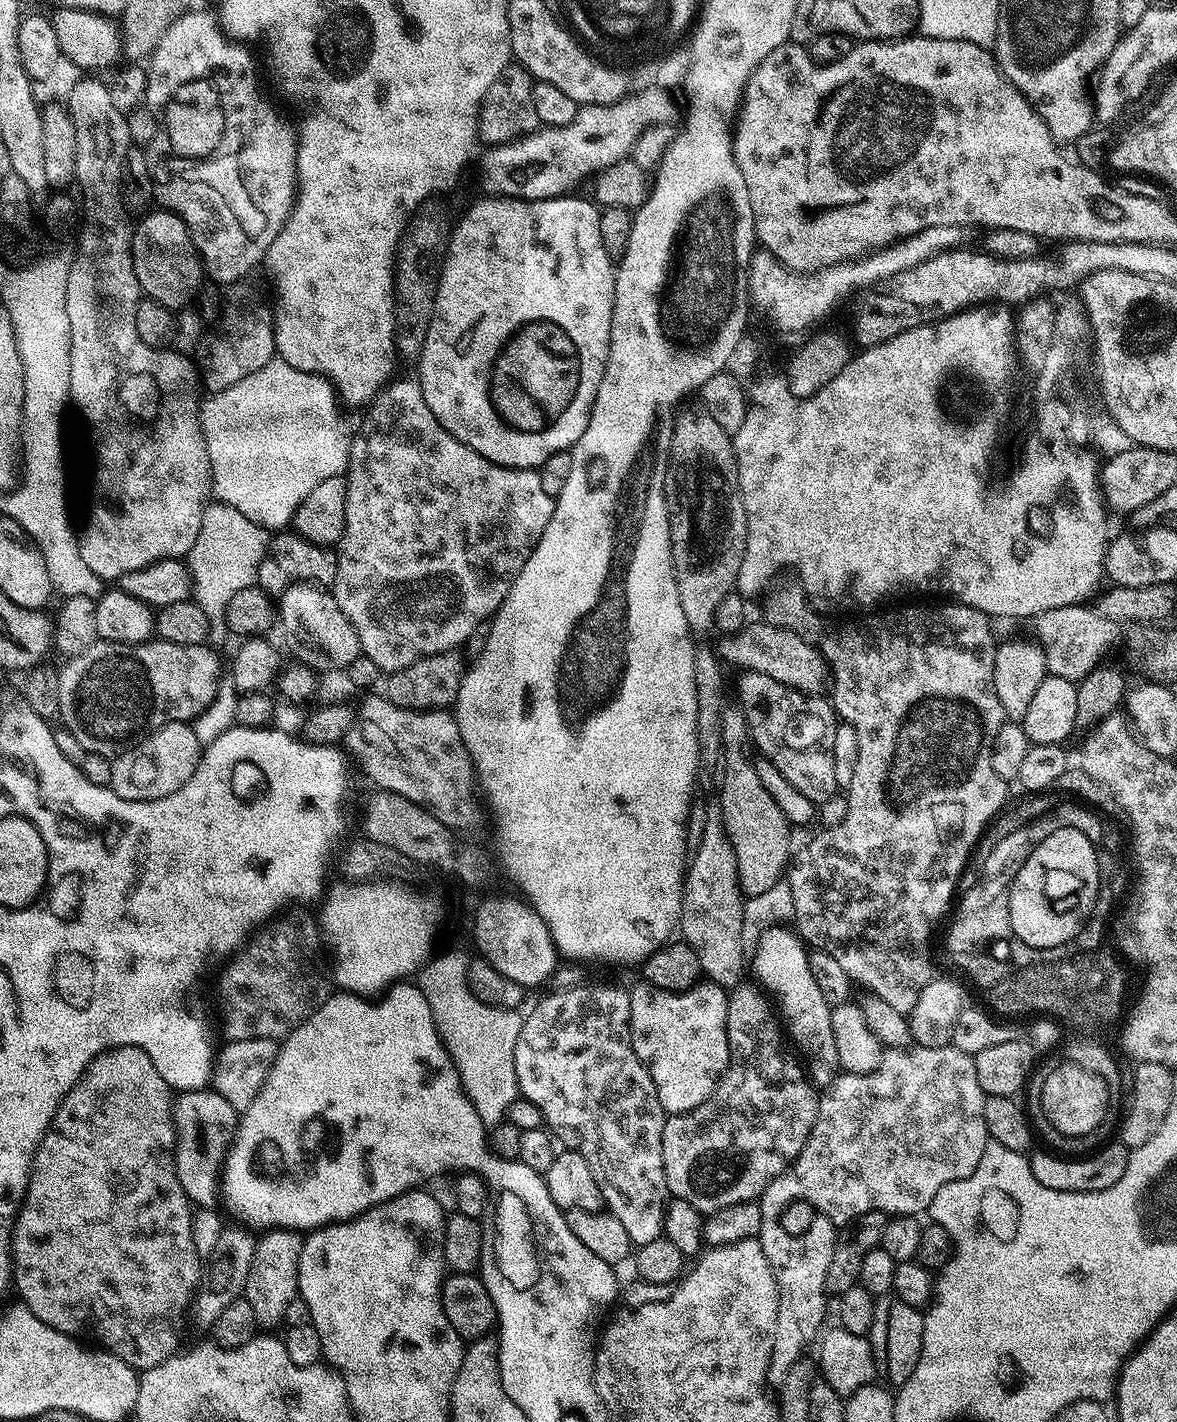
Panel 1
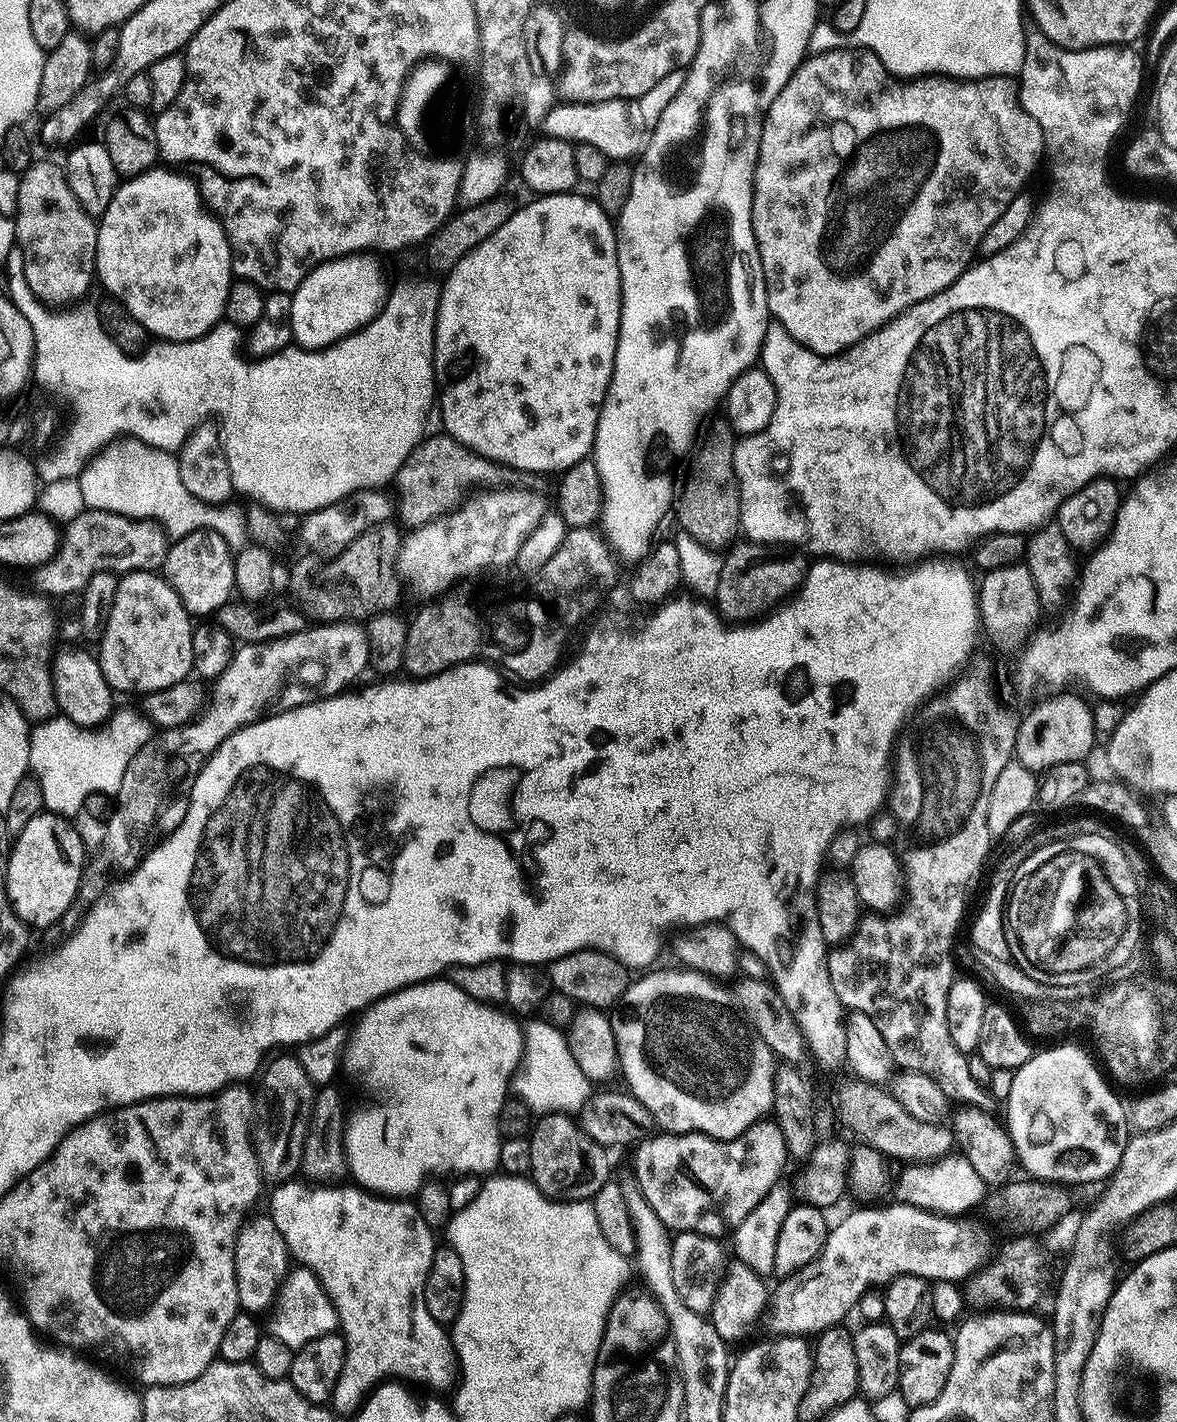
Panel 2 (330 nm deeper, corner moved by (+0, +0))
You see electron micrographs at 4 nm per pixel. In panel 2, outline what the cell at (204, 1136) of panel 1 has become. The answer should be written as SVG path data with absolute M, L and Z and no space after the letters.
M253 1215L240 1225L234 1246L234 1270L240 1307L245 1312L260 1314L273 1300L281 1281L290 1271L290 1253L282 1234L278 1234L278 1226L274 1226L271 1215Z

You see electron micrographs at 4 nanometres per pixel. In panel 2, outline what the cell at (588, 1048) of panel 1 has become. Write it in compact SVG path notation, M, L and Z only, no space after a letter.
M629 1187L626 1192L626 1206L630 1210L632 1229L636 1235L636 1251L634 1253L634 1264L640 1267L640 1276L644 1279L647 1291L653 1300L657 1300L660 1309L668 1319L668 1330L672 1341L676 1343L676 1352L712 1352L722 1350L726 1342L714 1330L714 1326L701 1313L690 1310L682 1298L678 1298L678 1290L674 1286L674 1273L670 1267L670 1250L672 1249L673 1233L664 1225L662 1218L646 1200L639 1187Z

